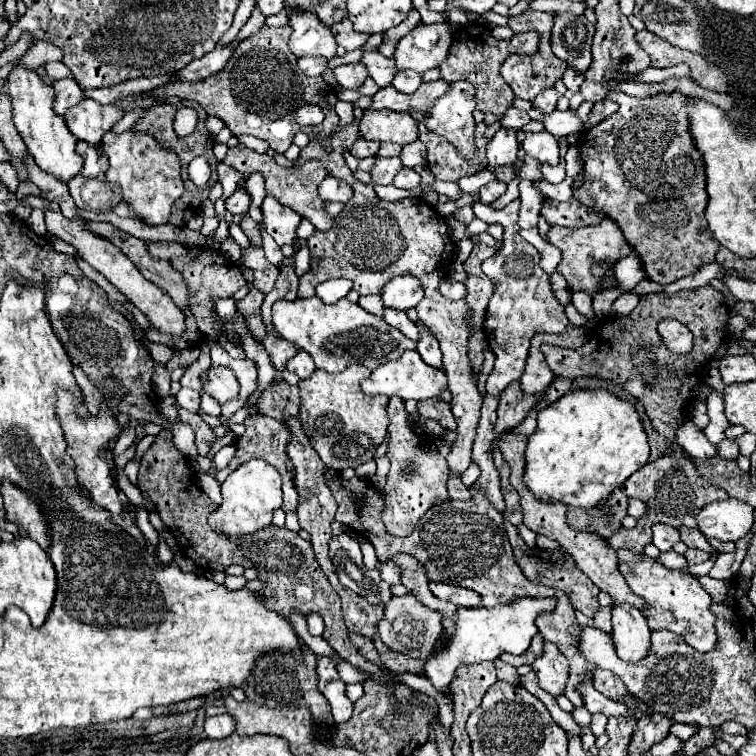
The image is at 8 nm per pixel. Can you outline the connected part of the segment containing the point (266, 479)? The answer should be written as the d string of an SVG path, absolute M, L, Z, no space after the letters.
M250 459L226 477L226 481L222 483L222 497L224 503L220 505L218 511L210 515L208 523L218 533L228 535L254 533L262 527L268 527L272 523L272 511L282 507L282 477L274 465L262 459Z

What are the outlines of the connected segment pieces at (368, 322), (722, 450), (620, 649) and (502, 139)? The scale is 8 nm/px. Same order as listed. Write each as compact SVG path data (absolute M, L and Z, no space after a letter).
M316 295L310 299L278 301L272 307L272 323L284 339L310 353L318 369L330 373L340 373L352 363L364 365L372 371L382 363L398 359L404 351L416 349L416 343L406 339L398 329L364 311L358 303L350 303L346 297L334 305L322 303Z
M724 439L716 445L718 449L718 457L726 459L726 461L736 461L740 457L740 451L738 451L738 445L734 439Z
M614 607L612 609L612 639L614 639L614 647L616 647L616 655L626 661L626 663L640 663L648 651L650 651L650 627L646 625L646 617L634 609L634 607Z
M500 127L500 131L492 137L492 143L488 145L486 151L488 165L512 165L516 163L516 151L518 151L516 131Z

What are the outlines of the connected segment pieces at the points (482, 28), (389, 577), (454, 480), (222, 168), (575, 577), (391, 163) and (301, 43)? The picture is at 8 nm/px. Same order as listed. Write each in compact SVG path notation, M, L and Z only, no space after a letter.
M476 21L476 23L466 23L464 27L454 29L452 33L452 43L450 47L454 47L452 51L448 51L448 57L444 59L444 63L440 63L440 75L444 81L454 83L454 81L468 81L476 87L476 109L482 113L492 113L496 115L496 119L502 119L504 111L508 107L512 107L514 101L514 91L510 89L510 85L502 79L500 75L500 65L504 63L504 59L512 53L516 55L534 55L538 51L538 33L536 31L526 31L526 33L518 33L512 39L496 39L490 33L488 23L484 21Z
M384 561L378 565L378 571L382 575L382 579L388 583L388 585L396 585L400 581L400 571L398 571L398 565L392 563L392 561Z
M450 475L450 479L448 479L448 497L450 499L460 499L460 501L470 501L472 493L470 493L468 487L462 485L458 475Z
M218 163L216 171L218 171L218 181L222 183L222 189L224 189L224 195L218 201L218 203L222 203L226 197L230 197L236 191L236 185L242 183L244 179L242 179L242 175L238 175L238 171L234 171L232 167L226 167L224 163Z
M504 521L504 529L506 529L508 539L510 539L510 545L514 549L514 559L520 565L522 573L530 581L534 581L538 585L548 585L548 587L554 587L554 589L564 591L570 597L570 601L574 603L574 607L578 611L582 611L584 615L588 615L588 617L592 617L598 611L598 607L600 607L598 605L598 587L594 587L594 583L590 583L590 579L586 577L586 573L580 573L578 571L578 567L574 565L574 559L570 559L570 555L566 555L566 551L558 549L558 551L548 553L548 551L542 551L538 547L528 547L520 539L520 535L518 535L518 531L516 531L516 527L512 523L506 523Z
M374 157L376 163L370 171L372 175L372 183L374 185L390 185L394 175L402 169L402 161L398 157L392 157L392 159L386 159L386 157Z
M288 11L290 25L294 29L290 37L290 51L296 57L322 55L332 59L336 55L336 43L332 29L318 23L318 17L308 11Z

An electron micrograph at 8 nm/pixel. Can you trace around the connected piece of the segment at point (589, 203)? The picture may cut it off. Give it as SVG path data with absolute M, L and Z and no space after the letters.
M622 95L620 109L598 123L594 129L582 131L578 149L584 161L584 181L574 191L586 207L594 207L608 215L622 229L624 239L638 253L646 277L668 285L686 275L694 275L702 265L712 263L718 251L718 241L710 235L704 209L708 203L704 159L694 145L690 133L690 119L686 111L688 99L678 95L654 95L654 97L628 97Z

